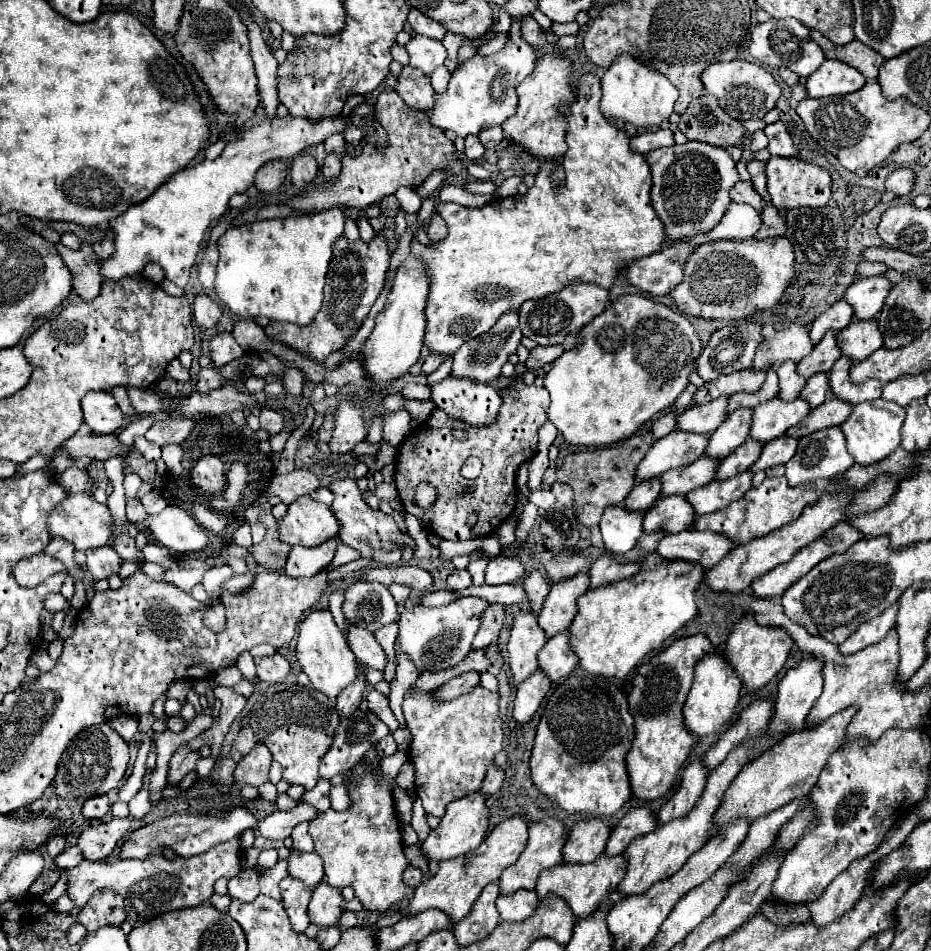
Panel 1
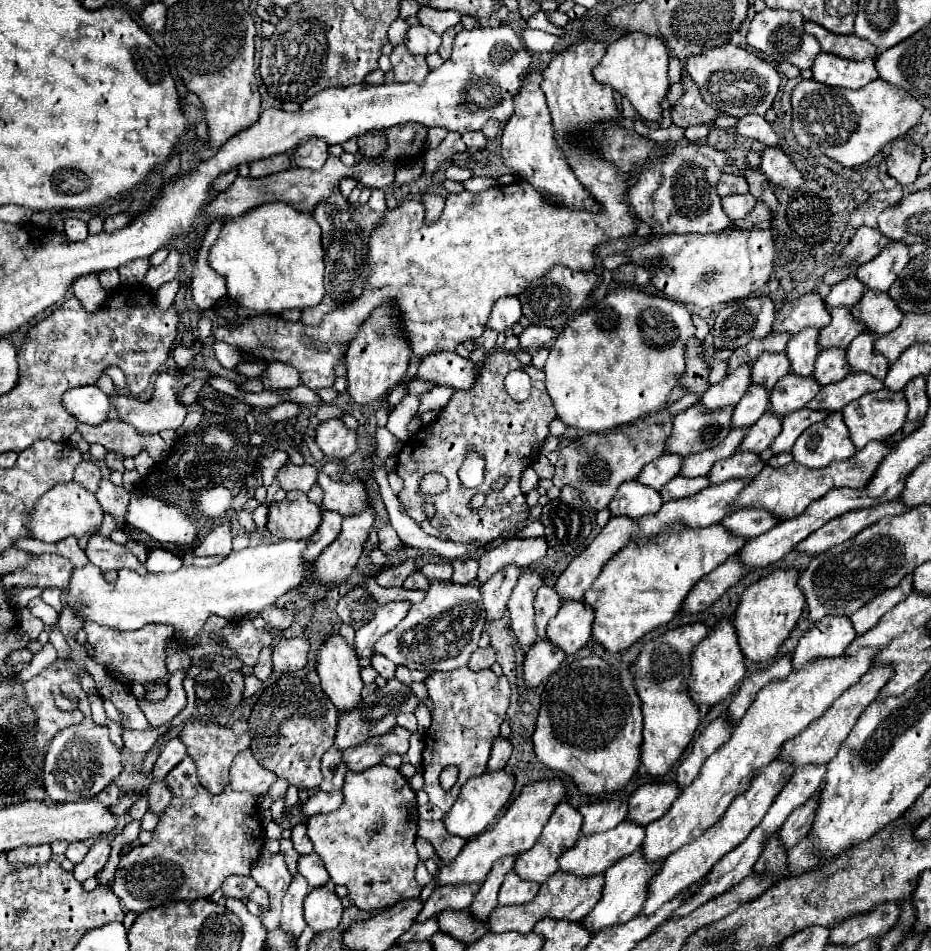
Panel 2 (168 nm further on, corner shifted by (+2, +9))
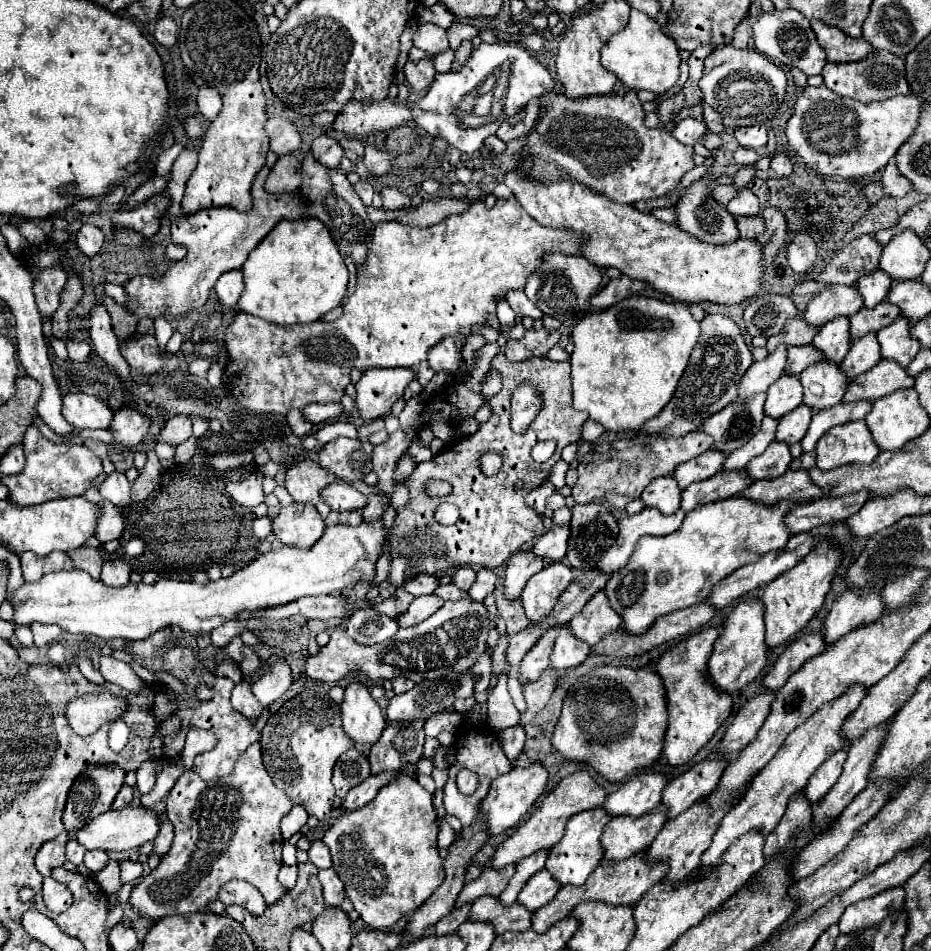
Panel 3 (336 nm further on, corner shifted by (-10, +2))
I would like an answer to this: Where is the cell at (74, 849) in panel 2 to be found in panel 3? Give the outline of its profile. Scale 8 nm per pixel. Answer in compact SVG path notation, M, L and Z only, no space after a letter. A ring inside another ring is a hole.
M89 850L87 854L85 854L85 866L91 870L91 872L99 872L99 870L103 870L105 866L107 866L107 862L109 862L109 856L107 856L107 852L105 850Z

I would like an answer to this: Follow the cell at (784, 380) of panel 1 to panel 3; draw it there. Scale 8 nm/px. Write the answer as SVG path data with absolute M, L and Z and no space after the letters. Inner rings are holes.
M839 316L827 324L821 326L819 334L813 338L813 346L819 346L823 350L825 358L831 358L833 362L841 364L841 360L847 356L851 348L851 334L849 334L849 318Z

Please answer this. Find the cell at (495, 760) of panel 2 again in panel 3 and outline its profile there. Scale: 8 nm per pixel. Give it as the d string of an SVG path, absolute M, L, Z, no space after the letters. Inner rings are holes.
M511 726L511 728L505 728L499 732L499 744L503 746L503 752L507 754L509 760L515 760L523 746L525 746L525 730L523 726Z

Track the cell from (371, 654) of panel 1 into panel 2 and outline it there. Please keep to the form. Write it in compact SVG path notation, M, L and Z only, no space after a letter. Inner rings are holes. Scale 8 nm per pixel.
M375 653L375 655L373 655L371 665L373 665L373 669L375 669L381 677L385 677L385 679L393 679L393 677L395 677L395 663L391 663L391 661L389 661L385 655L381 655L381 653Z

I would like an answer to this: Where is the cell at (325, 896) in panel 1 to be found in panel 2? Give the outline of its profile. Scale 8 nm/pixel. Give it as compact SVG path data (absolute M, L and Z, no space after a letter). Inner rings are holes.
M327 885L313 889L305 899L305 921L317 933L325 929L337 929L341 913L343 905Z

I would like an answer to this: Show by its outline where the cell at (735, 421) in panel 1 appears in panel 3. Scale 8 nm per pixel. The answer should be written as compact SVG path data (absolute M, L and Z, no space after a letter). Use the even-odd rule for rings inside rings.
M783 374L775 384L769 386L765 414L781 418L787 412L795 410L801 402L803 402L803 386L799 382L799 376Z

